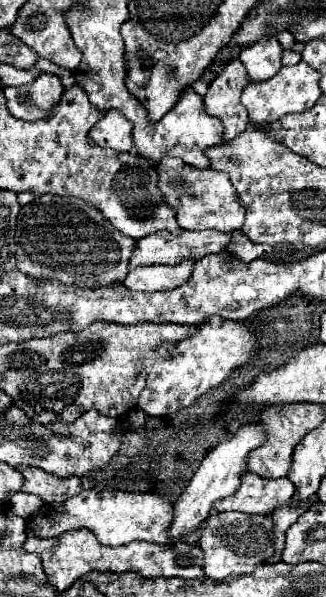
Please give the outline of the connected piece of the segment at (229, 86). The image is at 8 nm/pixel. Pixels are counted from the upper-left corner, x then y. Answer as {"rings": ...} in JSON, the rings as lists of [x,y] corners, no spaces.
{"rings":[[[232,60],[208,86],[208,92],[204,96],[206,112],[222,120],[228,140],[246,130],[248,114],[246,108],[240,104],[240,92],[248,82],[250,80],[246,78],[246,68],[242,66],[242,62]]]}

